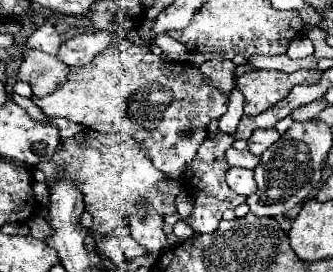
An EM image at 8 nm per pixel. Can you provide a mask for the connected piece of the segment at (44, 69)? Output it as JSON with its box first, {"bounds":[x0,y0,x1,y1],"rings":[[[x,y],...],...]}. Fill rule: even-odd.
{"bounds":[17,45,70,97],"rings":[[[24,45],[24,59],[17,71],[17,80],[32,87],[32,97],[44,97],[50,91],[56,91],[66,83],[66,73],[70,67],[58,63],[52,55],[46,55],[38,49],[28,49]]]}

